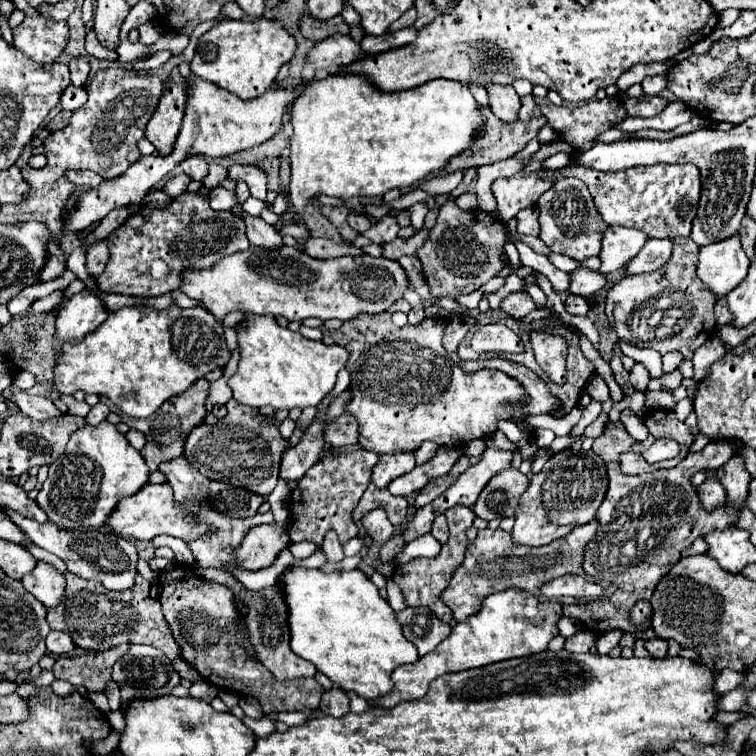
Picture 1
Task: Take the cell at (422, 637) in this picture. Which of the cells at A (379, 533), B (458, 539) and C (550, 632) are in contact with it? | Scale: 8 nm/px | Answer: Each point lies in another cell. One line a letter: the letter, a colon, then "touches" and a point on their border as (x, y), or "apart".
A: apart
B: touches (430, 610)
C: touches (438, 644)

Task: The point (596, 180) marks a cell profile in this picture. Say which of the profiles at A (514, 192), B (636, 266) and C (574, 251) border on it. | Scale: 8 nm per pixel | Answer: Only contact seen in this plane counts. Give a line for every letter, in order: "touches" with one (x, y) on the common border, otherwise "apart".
A: touches (545, 179)
B: touches (660, 238)
C: touches (590, 195)

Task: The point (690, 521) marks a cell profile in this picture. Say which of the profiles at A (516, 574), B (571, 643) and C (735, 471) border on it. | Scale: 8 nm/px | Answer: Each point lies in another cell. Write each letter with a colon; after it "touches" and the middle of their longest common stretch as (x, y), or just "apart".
A: touches (588, 542)
B: touches (590, 631)
C: touches (732, 506)

